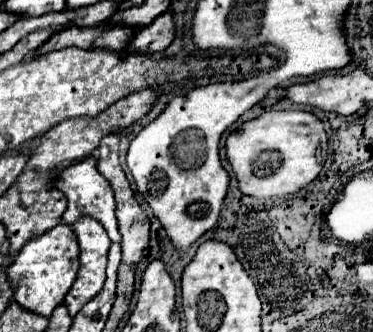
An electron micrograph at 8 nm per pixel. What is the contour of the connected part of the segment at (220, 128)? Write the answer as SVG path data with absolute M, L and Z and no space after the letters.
M251 88L237 96L199 100L197 96L177 96L167 108L145 126L129 146L127 168L153 214L177 250L187 250L207 230L211 230L223 208L229 188L229 174L219 160L221 134L271 88Z

